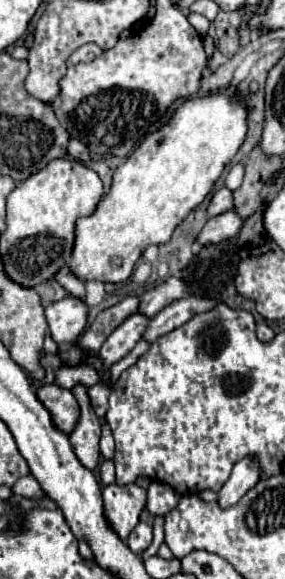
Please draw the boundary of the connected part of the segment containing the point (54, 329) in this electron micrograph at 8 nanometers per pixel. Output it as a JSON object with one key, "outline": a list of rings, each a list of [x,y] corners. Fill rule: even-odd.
{"outline":[[[68,297],[62,301],[52,303],[50,307],[44,309],[50,337],[62,345],[62,343],[72,343],[80,337],[80,333],[86,327],[86,317],[88,317],[88,307],[76,299]]]}

